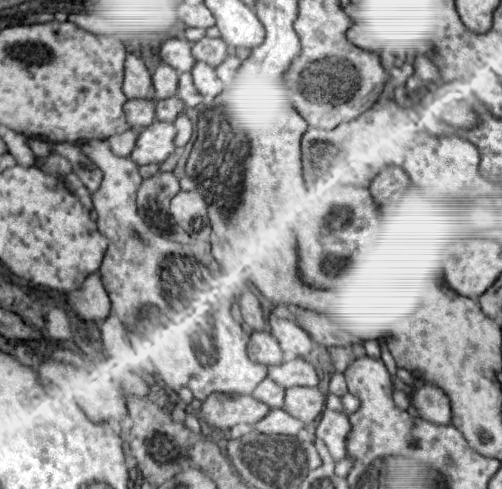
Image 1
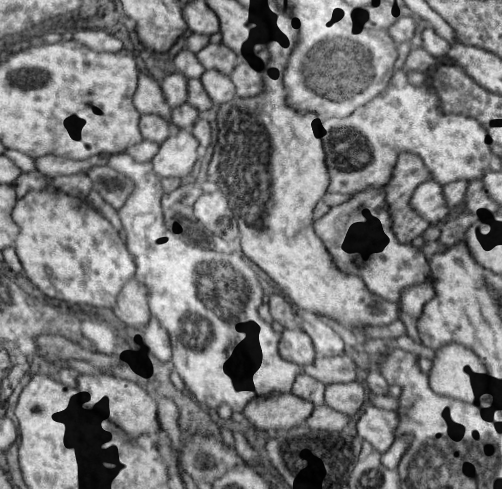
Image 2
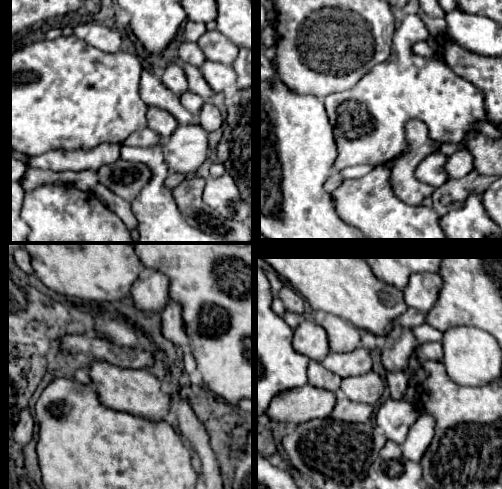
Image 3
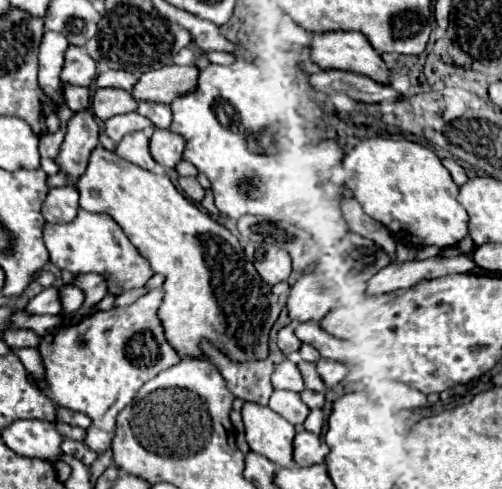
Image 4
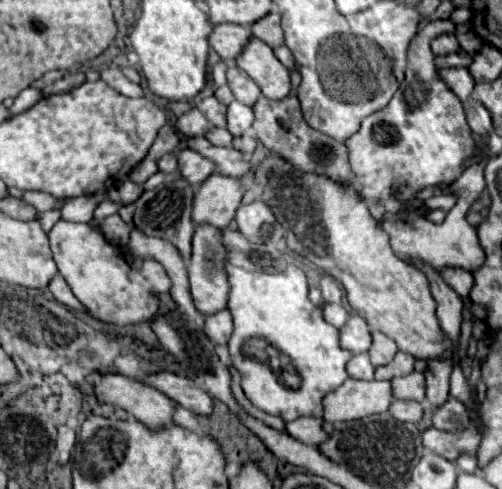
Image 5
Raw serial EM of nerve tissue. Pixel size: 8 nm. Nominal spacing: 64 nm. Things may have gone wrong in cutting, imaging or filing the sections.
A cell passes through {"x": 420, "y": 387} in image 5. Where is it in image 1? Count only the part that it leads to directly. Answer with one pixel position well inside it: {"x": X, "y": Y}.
{"x": 306, "y": 404}

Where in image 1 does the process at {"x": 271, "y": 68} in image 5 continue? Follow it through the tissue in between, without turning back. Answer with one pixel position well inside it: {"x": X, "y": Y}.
{"x": 240, "y": 28}

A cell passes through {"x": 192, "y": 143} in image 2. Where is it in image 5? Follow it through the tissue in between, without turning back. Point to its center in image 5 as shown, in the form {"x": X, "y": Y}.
{"x": 219, "y": 197}

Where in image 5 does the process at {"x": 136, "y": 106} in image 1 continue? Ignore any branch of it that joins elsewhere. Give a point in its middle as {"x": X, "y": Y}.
{"x": 194, "y": 167}

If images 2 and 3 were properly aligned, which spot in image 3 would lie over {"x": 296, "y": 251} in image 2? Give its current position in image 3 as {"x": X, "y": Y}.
{"x": 305, "y": 227}

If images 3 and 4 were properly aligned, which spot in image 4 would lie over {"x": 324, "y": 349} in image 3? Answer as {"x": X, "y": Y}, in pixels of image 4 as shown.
{"x": 155, "y": 136}

